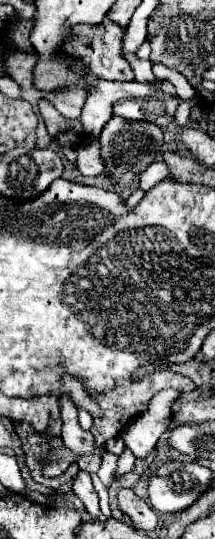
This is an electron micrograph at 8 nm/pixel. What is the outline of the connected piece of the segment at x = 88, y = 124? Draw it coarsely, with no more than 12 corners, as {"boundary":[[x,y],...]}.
{"boundary":[[97,80],[81,112],[83,132],[97,138],[113,100],[161,92],[161,80]]}

